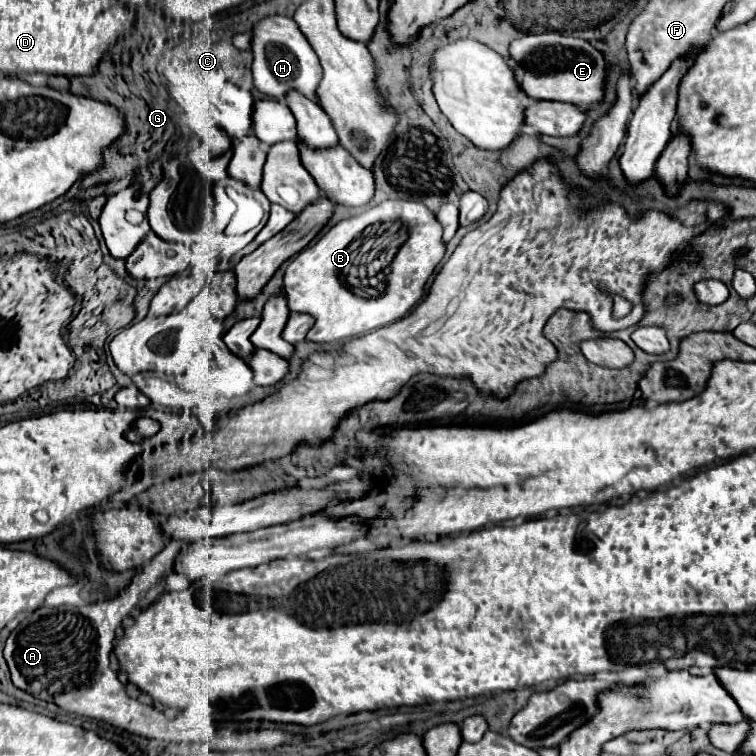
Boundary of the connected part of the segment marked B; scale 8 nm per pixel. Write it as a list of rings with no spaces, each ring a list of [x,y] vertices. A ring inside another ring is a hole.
[[[385,200],[379,206],[373,206],[359,216],[341,220],[329,228],[311,248],[299,252],[285,270],[289,310],[307,312],[315,318],[315,326],[309,330],[307,340],[329,344],[343,338],[361,336],[403,318],[413,306],[421,302],[425,284],[435,274],[437,264],[445,256],[445,242],[455,236],[457,228],[459,208],[455,204],[443,204],[435,218],[435,214],[425,204],[413,200]]]

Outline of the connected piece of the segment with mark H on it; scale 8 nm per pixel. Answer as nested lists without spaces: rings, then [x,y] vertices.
[[[269,16],[261,20],[253,28],[253,80],[255,88],[263,92],[269,98],[275,98],[279,102],[285,102],[287,92],[297,90],[309,100],[315,100],[319,104],[319,98],[315,96],[315,88],[319,88],[319,80],[323,76],[319,68],[319,58],[315,56],[315,50],[299,30],[293,18],[285,16]]]

